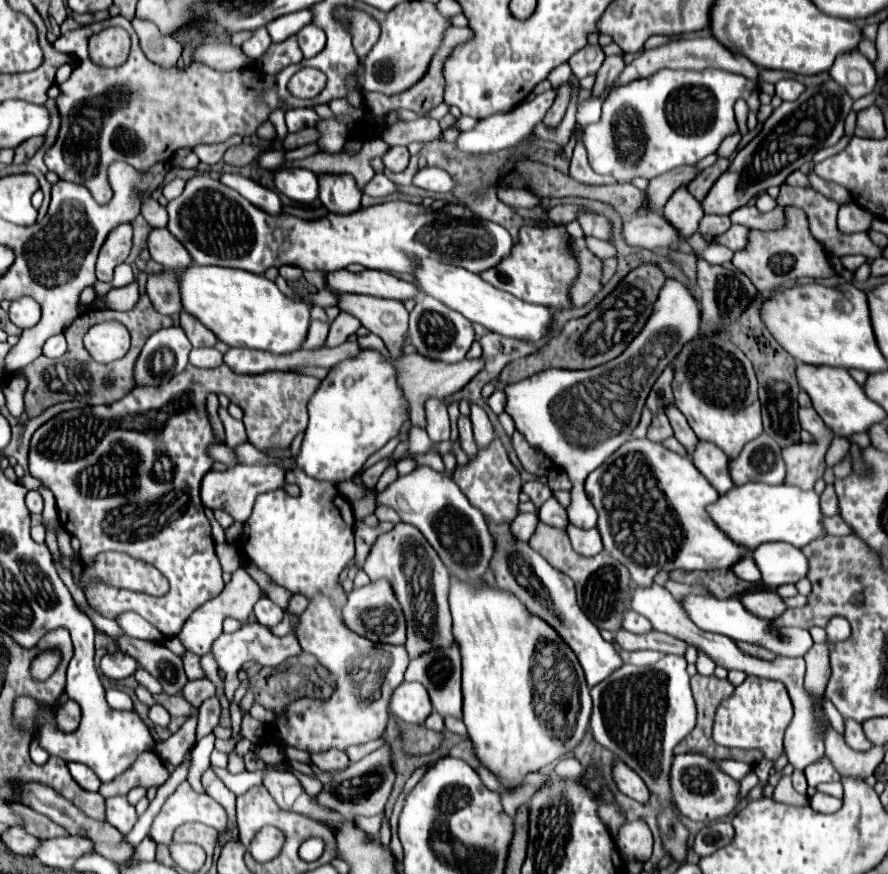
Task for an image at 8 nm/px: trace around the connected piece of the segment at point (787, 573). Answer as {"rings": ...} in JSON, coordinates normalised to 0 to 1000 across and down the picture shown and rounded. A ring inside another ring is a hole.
{"rings":[[[885,620],[858,622],[849,629],[849,643],[858,654],[858,670],[847,670],[836,680],[854,675],[874,675],[881,668],[896,668],[910,659],[910,641],[901,627]]]}

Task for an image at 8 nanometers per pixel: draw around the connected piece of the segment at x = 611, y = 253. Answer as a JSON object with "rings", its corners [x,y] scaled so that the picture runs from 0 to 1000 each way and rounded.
{"rings":[[[660,270],[659,275],[662,285],[672,294],[677,296],[694,294],[695,287],[689,279],[666,270]]]}

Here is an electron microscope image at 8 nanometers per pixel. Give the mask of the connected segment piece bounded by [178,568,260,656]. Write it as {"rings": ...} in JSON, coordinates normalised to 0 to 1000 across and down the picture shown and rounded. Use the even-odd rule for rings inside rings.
{"rings":[[[268,650],[264,657],[261,657],[261,664],[255,668],[255,673],[250,675],[250,680],[245,680],[241,686],[234,686],[232,691],[227,691],[207,714],[205,723],[200,725],[200,732],[205,735],[205,739],[216,746],[216,748],[223,748],[223,751],[230,751],[236,746],[236,739],[239,739],[239,732],[245,730],[250,725],[250,709],[255,705],[261,705],[261,707],[268,707],[273,712],[277,712],[277,707],[284,703],[284,696],[286,691],[291,689],[293,684],[293,670],[288,668],[288,664],[284,659],[279,659],[279,654],[275,650]]]}

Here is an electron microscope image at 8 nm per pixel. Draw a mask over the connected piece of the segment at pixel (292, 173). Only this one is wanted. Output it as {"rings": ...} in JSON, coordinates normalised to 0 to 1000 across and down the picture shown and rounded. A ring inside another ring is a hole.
{"rings":[[[318,192],[309,199],[311,215],[327,229],[351,233],[358,227],[358,201],[342,192]]]}

